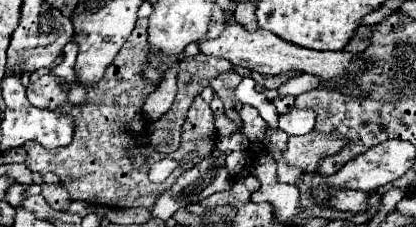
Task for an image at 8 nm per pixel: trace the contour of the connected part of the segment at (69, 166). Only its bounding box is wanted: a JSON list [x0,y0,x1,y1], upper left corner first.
[23,19,169,209]

